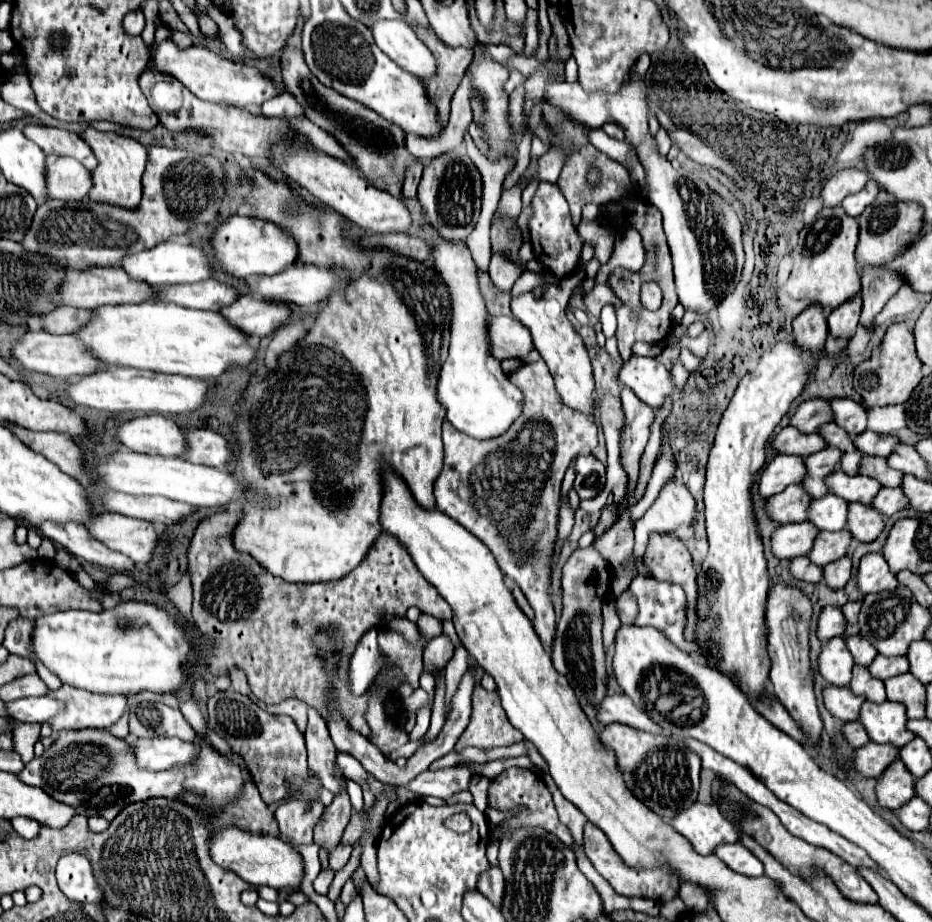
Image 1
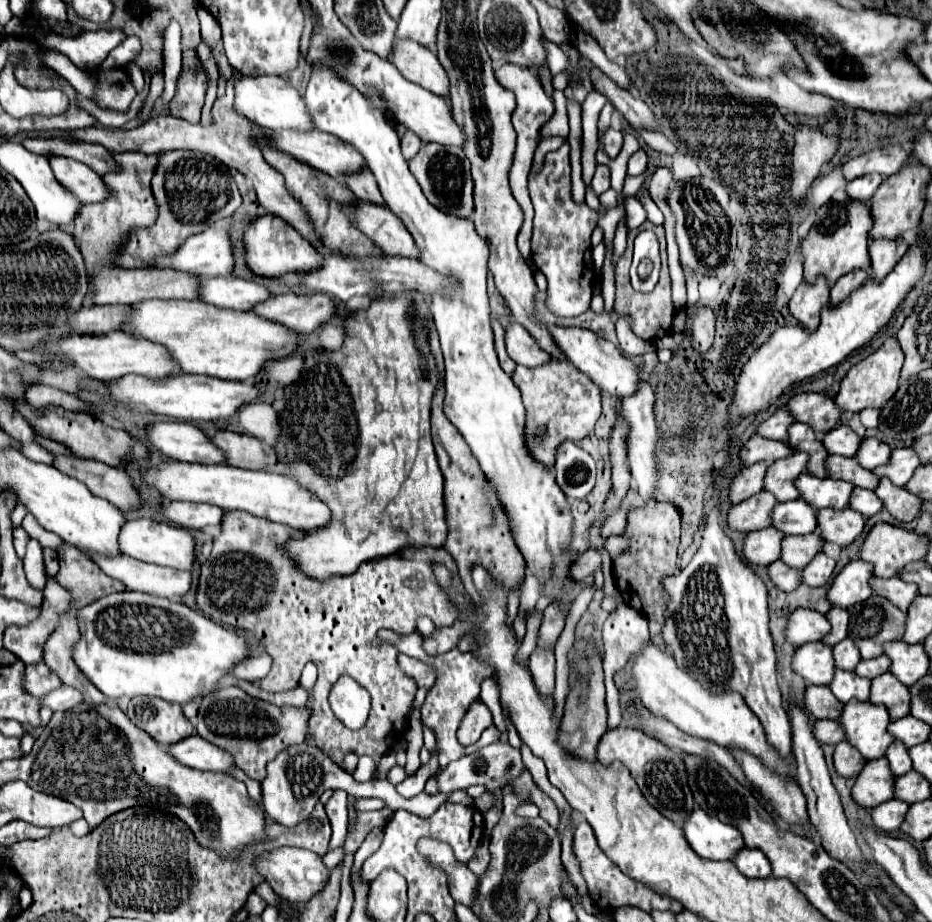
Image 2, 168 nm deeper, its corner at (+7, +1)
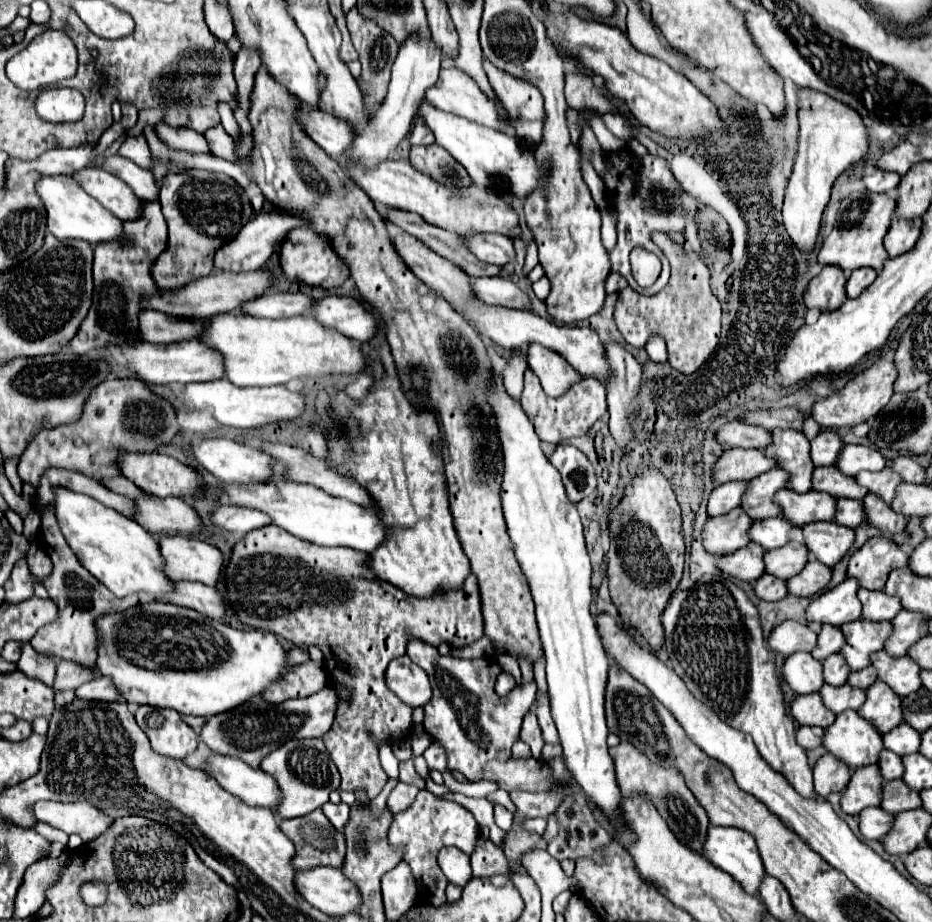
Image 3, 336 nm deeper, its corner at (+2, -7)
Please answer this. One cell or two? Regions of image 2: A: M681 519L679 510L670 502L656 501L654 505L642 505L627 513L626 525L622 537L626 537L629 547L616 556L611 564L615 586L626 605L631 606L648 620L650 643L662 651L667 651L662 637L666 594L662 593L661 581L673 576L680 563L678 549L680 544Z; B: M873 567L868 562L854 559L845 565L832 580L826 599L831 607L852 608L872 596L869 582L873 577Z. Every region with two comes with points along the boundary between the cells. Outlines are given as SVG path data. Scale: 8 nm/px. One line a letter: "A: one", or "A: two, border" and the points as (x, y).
A: one
B: one

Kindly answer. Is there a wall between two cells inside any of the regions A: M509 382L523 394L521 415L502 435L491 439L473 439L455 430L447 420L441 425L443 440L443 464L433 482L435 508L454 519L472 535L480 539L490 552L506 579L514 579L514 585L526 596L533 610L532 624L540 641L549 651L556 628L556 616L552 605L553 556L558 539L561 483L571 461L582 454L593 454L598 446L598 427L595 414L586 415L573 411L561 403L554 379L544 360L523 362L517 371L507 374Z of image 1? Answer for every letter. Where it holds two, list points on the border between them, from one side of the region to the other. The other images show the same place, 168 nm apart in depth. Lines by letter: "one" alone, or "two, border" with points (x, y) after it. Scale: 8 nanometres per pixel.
A: one

